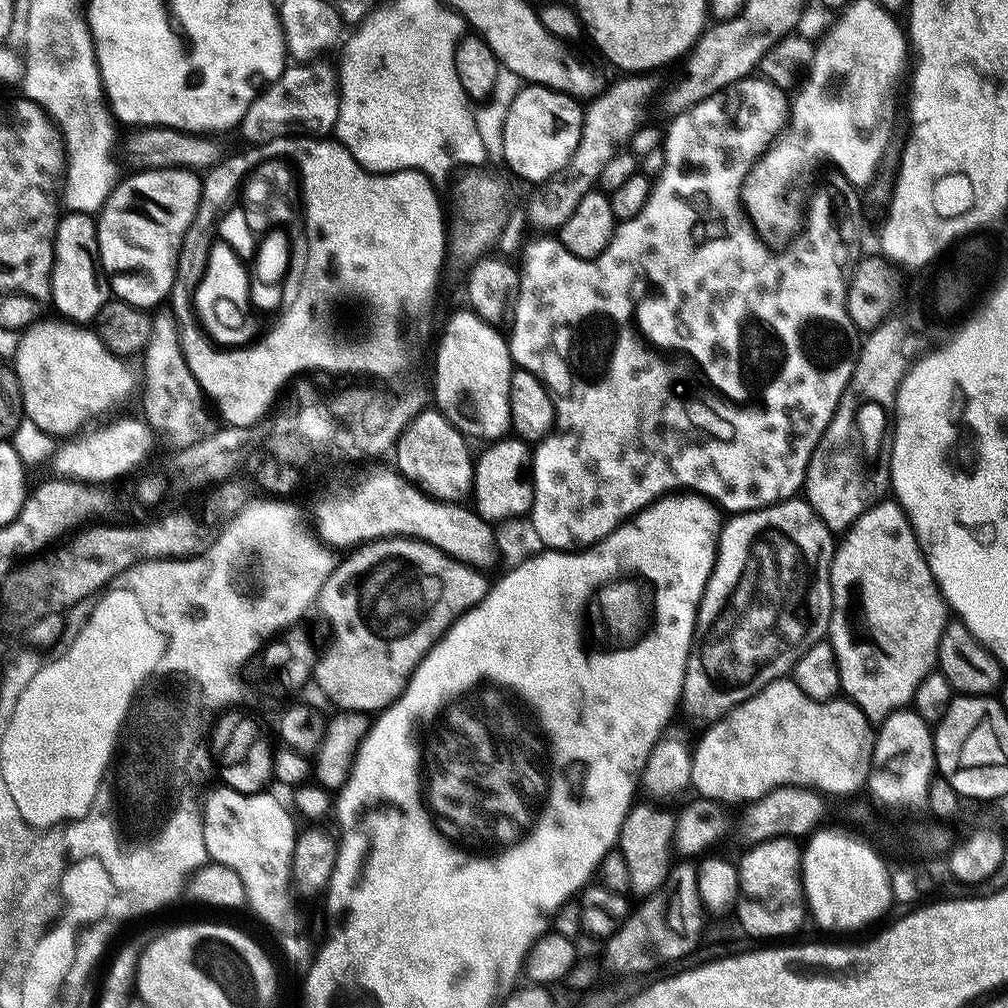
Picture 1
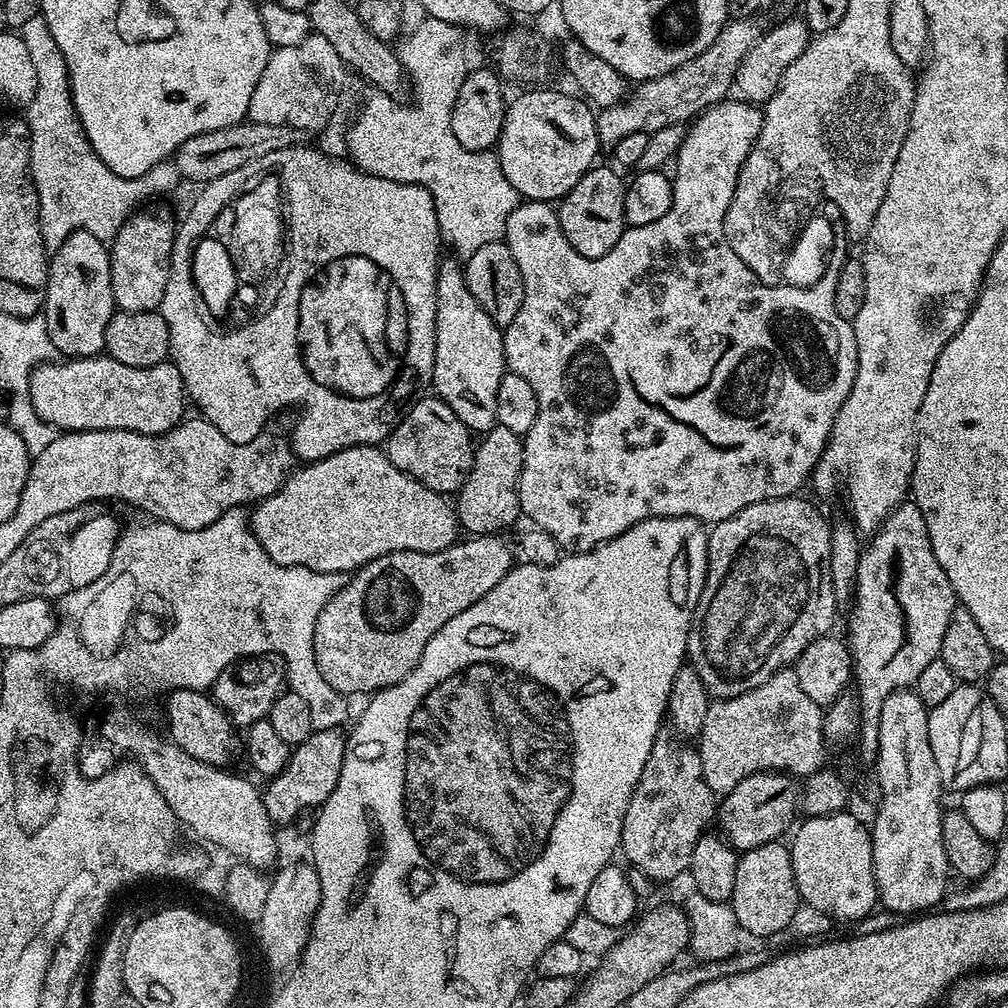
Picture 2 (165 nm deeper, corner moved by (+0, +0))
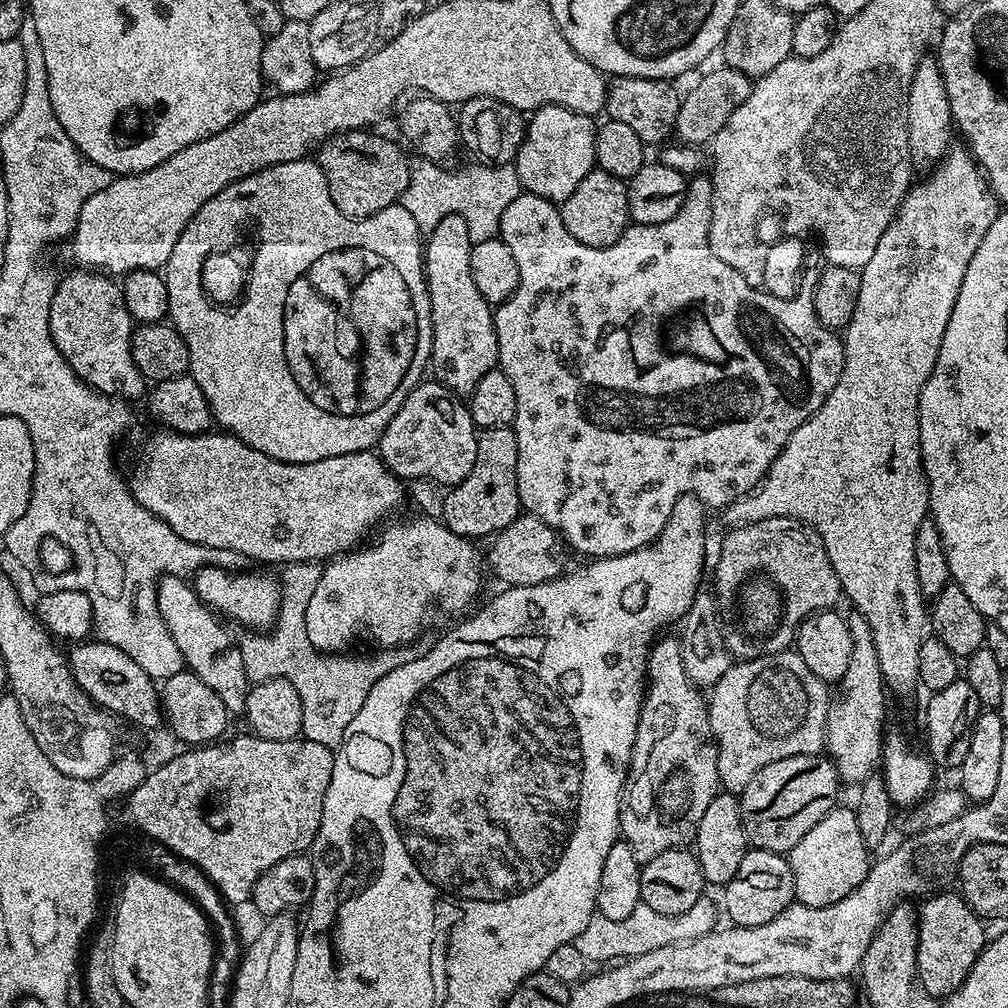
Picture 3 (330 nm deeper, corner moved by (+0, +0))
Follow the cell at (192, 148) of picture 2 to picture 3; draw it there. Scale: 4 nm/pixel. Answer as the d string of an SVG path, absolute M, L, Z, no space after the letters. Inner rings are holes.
M372 130L341 132L339 136L321 143L314 156L326 178L334 206L352 220L365 220L397 203L412 176L410 160L404 157L405 149L399 143L396 145L394 141L374 133Z

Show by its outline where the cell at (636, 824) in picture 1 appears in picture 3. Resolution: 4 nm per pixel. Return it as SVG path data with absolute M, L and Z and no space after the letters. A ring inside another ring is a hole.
M675 635L666 636L657 639L648 653L646 691L636 723L632 760L628 764L628 779L620 805L620 836L634 850L634 858L641 862L657 858L658 854L671 848L691 845L696 838L698 822L702 822L702 814L706 814L706 806L710 806L721 787L718 750L705 697L701 689L690 682L686 666L682 666L679 639Z

